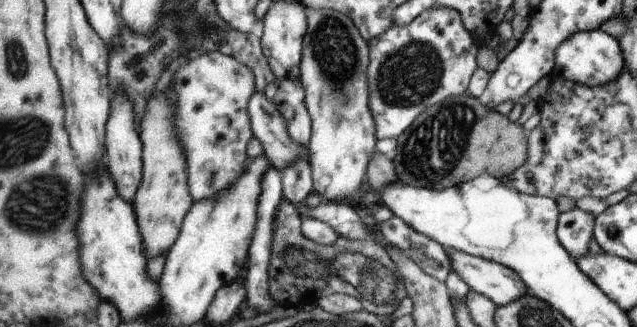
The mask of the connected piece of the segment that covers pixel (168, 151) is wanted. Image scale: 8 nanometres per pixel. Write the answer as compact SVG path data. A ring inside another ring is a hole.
M160 92L146 104L146 114L142 112L140 130L142 150L144 151L144 169L142 182L134 194L131 204L138 216L138 230L142 230L142 246L146 246L146 258L156 258L173 246L180 233L185 214L193 204L189 192L189 171L186 170L186 158L182 146L174 136L170 102L168 94Z

